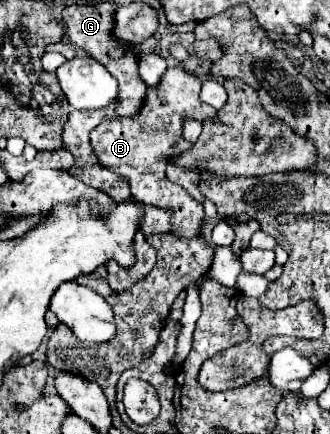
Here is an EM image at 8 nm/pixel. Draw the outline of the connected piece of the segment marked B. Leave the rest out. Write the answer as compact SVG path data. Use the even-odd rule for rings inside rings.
M176 66L168 68L164 74L164 82L160 90L148 90L148 98L144 102L144 110L140 110L140 118L120 118L102 122L92 134L90 142L102 166L116 170L116 174L124 176L130 182L131 196L135 200L142 200L144 204L152 204L158 208L172 208L176 222L176 236L198 236L196 222L204 218L202 204L190 198L184 188L166 180L166 166L170 158L180 156L184 150L192 148L192 144L182 140L182 118L192 116L200 122L208 120L214 112L212 106L200 100L202 80L196 74Z

